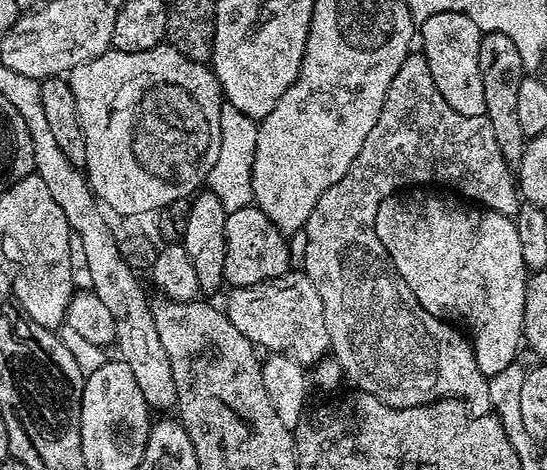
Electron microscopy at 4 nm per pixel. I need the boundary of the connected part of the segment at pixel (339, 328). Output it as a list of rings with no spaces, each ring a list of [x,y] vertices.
[[[418,51],[411,52],[410,56],[404,59],[404,63],[400,63],[400,71],[396,71],[396,76],[392,78],[392,84],[388,87],[388,95],[384,95],[384,107],[380,111],[380,119],[376,119],[376,127],[372,127],[372,131],[368,131],[368,139],[364,139],[364,147],[360,147],[360,155],[356,155],[356,159],[352,159],[352,167],[348,167],[348,175],[344,175],[344,179],[340,179],[340,183],[332,183],[332,187],[328,187],[328,191],[324,191],[324,195],[320,195],[316,207],[312,207],[312,215],[308,215],[306,220],[307,246],[303,270],[316,294],[316,300],[321,303],[324,311],[324,323],[328,327],[328,335],[330,336],[329,352],[332,354],[333,360],[337,361],[341,367],[345,380],[351,381],[354,384],[351,386],[355,390],[379,397],[383,403],[397,409],[426,405],[429,401],[457,399],[465,403],[469,412],[475,415],[489,414],[491,405],[488,378],[480,371],[480,367],[476,367],[473,345],[449,321],[442,321],[436,315],[428,315],[428,311],[424,311],[424,307],[420,307],[420,303],[412,295],[412,287],[408,287],[406,280],[394,270],[394,266],[390,264],[389,255],[384,251],[384,243],[380,243],[380,239],[374,233],[376,211],[380,207],[380,203],[384,203],[384,199],[388,199],[393,193],[405,190],[407,187],[445,187],[457,194],[459,198],[483,209],[503,213],[505,217],[514,217],[520,208],[520,194],[516,177],[512,172],[511,162],[504,159],[500,147],[496,144],[496,137],[492,135],[492,123],[484,115],[465,117],[460,115],[460,111],[452,111],[452,107],[448,107],[448,103],[444,103],[444,95],[440,95],[440,91],[436,91],[436,83],[432,83],[432,73],[428,71],[428,63]]]

